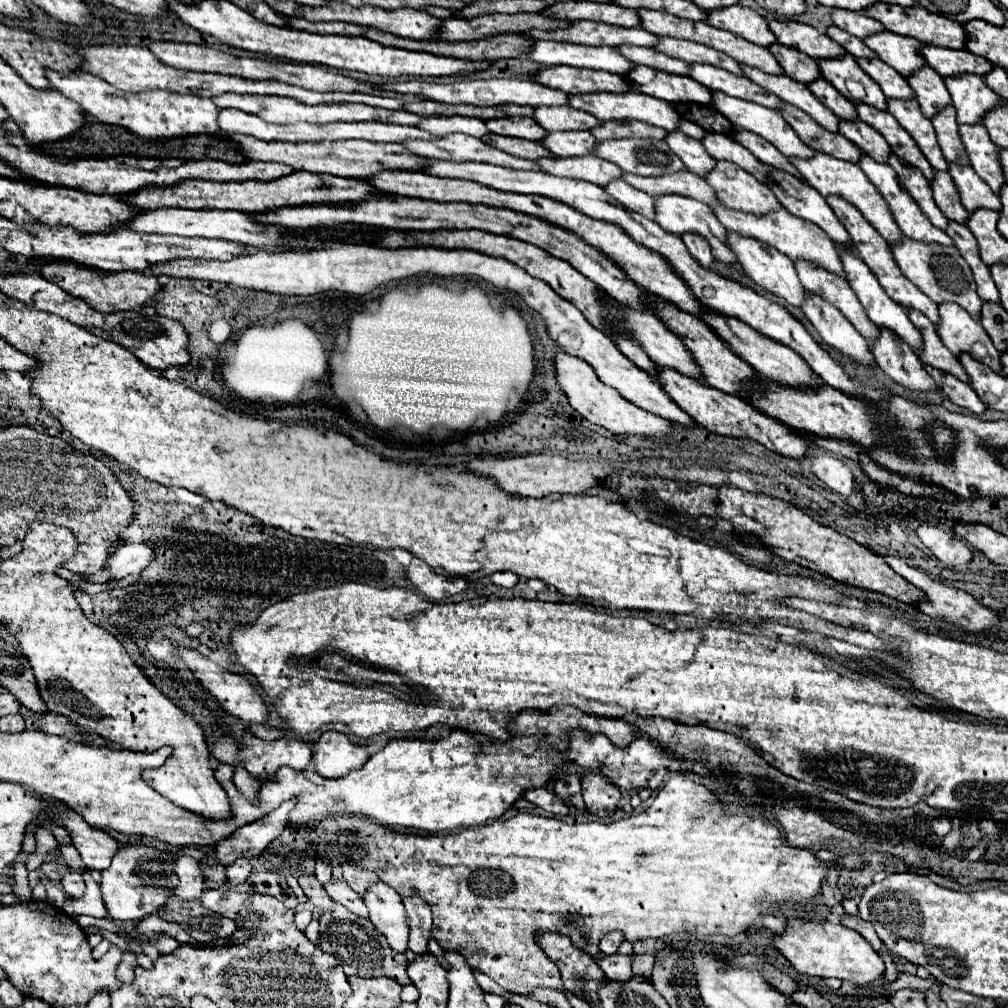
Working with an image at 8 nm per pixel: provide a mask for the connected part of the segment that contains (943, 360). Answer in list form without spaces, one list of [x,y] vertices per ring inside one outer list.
[[[905,309],[911,323],[921,331],[923,335],[923,347],[921,351],[917,353],[917,357],[925,363],[925,365],[933,365],[941,371],[947,371],[951,375],[955,375],[957,379],[961,381],[967,381],[965,377],[965,369],[961,367],[959,359],[941,343],[941,339],[937,337],[937,331],[935,331],[935,325],[919,311],[915,309]]]

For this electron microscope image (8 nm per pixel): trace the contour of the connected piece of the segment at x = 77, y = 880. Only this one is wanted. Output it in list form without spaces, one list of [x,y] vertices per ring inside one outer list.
[[[67,873],[67,875],[63,875],[61,885],[63,885],[63,891],[69,897],[81,897],[85,893],[85,881],[83,881],[81,873]]]

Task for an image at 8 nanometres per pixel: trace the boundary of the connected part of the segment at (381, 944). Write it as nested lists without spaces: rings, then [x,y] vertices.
[[[333,903],[331,911],[325,911],[319,919],[319,949],[331,953],[341,963],[345,975],[355,977],[391,977],[399,985],[407,985],[407,957],[401,953],[395,953],[389,949],[389,943],[385,943],[383,933],[377,931],[377,927],[363,917],[355,917],[353,913],[345,911],[341,903]]]

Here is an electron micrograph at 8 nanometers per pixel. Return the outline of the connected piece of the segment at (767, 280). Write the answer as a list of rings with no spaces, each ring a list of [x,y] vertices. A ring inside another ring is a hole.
[[[727,231],[727,237],[729,237],[729,249],[735,253],[737,261],[741,263],[743,271],[757,283],[761,285],[763,289],[783,297],[787,303],[799,307],[801,305],[801,295],[805,293],[803,285],[799,283],[799,277],[795,273],[795,267],[793,267],[793,261],[789,257],[785,257],[781,251],[773,249],[771,245],[763,245],[761,241],[755,241],[753,237],[743,237],[743,235],[737,235],[737,231]]]

